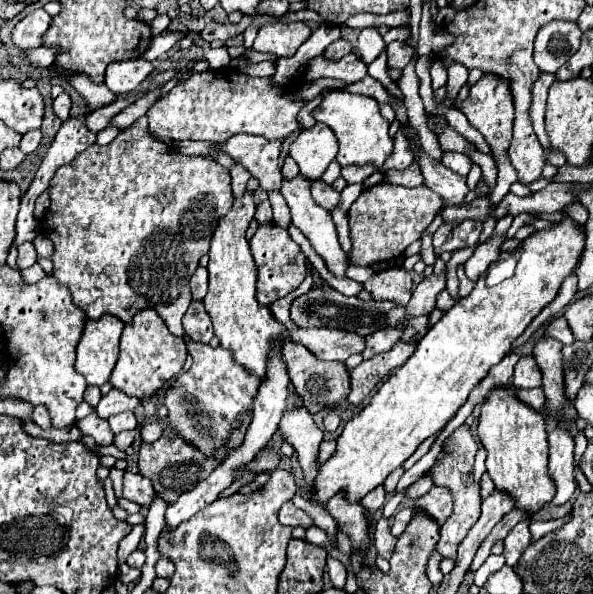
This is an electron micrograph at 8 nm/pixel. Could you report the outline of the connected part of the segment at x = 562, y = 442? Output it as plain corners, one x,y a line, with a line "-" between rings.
556,427
548,435
548,443
550,443
548,473
556,485
556,495
554,495
552,503
548,503
548,505
564,505
570,501
572,493
576,491
574,439
566,429

